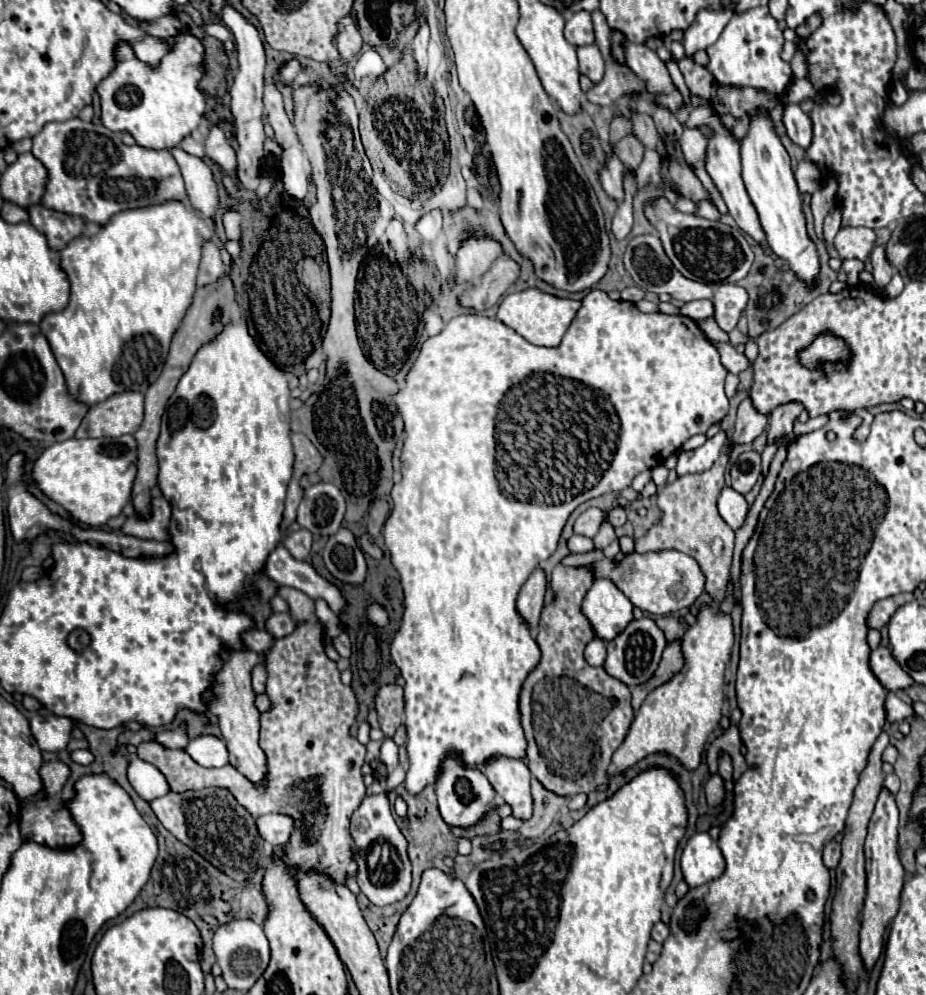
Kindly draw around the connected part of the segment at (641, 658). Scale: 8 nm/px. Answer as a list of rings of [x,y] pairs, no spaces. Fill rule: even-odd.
[[[643,616],[639,620],[633,620],[615,640],[607,642],[607,660],[605,660],[603,668],[609,676],[621,680],[629,688],[645,684],[655,674],[665,644],[667,644],[667,640],[665,640],[663,632],[657,628],[657,624],[651,618]]]

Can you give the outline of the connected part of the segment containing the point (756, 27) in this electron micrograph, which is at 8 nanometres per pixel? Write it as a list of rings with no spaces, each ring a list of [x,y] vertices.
[[[767,6],[751,8],[741,14],[733,14],[729,24],[725,26],[723,34],[715,44],[707,48],[709,64],[705,66],[717,84],[721,86],[751,86],[757,90],[765,90],[771,96],[781,98],[787,86],[793,80],[793,72],[789,62],[781,58],[783,52],[783,32],[777,26],[777,20],[769,14]]]

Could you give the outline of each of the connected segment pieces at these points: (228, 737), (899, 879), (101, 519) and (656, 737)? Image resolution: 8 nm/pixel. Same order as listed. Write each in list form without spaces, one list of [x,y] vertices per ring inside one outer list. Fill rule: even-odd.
[[[227,652],[223,654],[223,668],[217,674],[217,682],[213,692],[207,694],[209,712],[217,716],[227,750],[229,750],[229,762],[233,768],[237,768],[247,780],[253,784],[261,784],[267,778],[267,756],[259,748],[259,720],[261,712],[255,706],[255,692],[251,688],[251,670],[257,664],[265,662],[265,656],[259,652]]]
[[[883,788],[879,800],[875,804],[873,818],[869,822],[869,834],[865,840],[865,858],[867,858],[867,896],[863,906],[863,922],[861,922],[861,942],[859,950],[863,956],[865,972],[871,972],[875,962],[883,950],[883,934],[885,928],[891,924],[893,916],[899,910],[899,894],[903,888],[903,866],[897,856],[897,826],[899,826],[899,812],[895,806],[895,798]]]
[[[119,436],[119,440],[113,438],[87,438],[87,440],[65,440],[49,446],[33,464],[31,478],[35,486],[53,502],[63,506],[73,520],[79,524],[99,528],[103,526],[109,518],[115,518],[123,512],[125,504],[131,498],[131,488],[135,480],[135,470],[137,470],[137,452],[135,452],[135,438],[133,436]]]
[[[703,608],[697,616],[697,624],[683,636],[683,670],[667,684],[655,688],[635,714],[631,730],[625,742],[613,756],[613,768],[617,774],[627,772],[639,760],[651,754],[671,754],[687,770],[697,770],[705,742],[713,728],[719,724],[721,708],[725,700],[725,668],[733,646],[731,618]]]

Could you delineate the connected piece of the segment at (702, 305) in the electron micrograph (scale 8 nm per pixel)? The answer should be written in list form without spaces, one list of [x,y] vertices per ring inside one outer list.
[[[695,300],[695,302],[687,302],[681,308],[681,314],[691,318],[691,320],[703,320],[705,316],[713,316],[713,302],[711,300]]]

